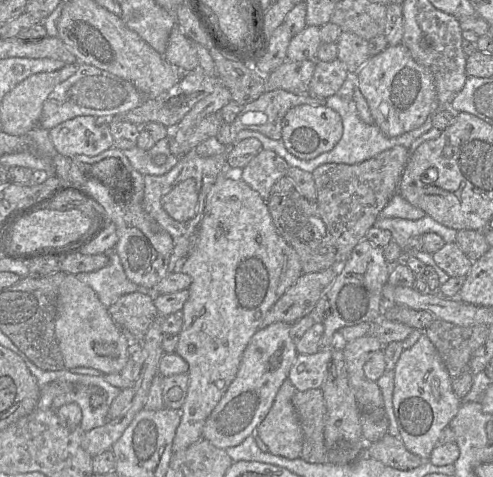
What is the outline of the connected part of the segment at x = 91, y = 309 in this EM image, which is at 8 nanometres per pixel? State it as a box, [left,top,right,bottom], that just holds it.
[55,274,130,375]

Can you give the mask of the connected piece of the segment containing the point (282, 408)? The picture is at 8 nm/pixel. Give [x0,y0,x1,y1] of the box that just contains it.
[256,378,303,460]

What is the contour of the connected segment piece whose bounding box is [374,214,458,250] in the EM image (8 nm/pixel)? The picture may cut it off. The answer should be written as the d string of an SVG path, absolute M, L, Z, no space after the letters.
M427 214L418 220L378 217L374 223L374 227L390 231L393 241L402 250L409 243L409 239L415 236L422 236L425 233L436 233L443 238L445 243L451 243L456 242L458 233L456 229L440 224Z

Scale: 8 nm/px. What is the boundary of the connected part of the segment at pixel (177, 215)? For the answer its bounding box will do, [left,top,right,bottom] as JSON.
[161,179,198,222]

